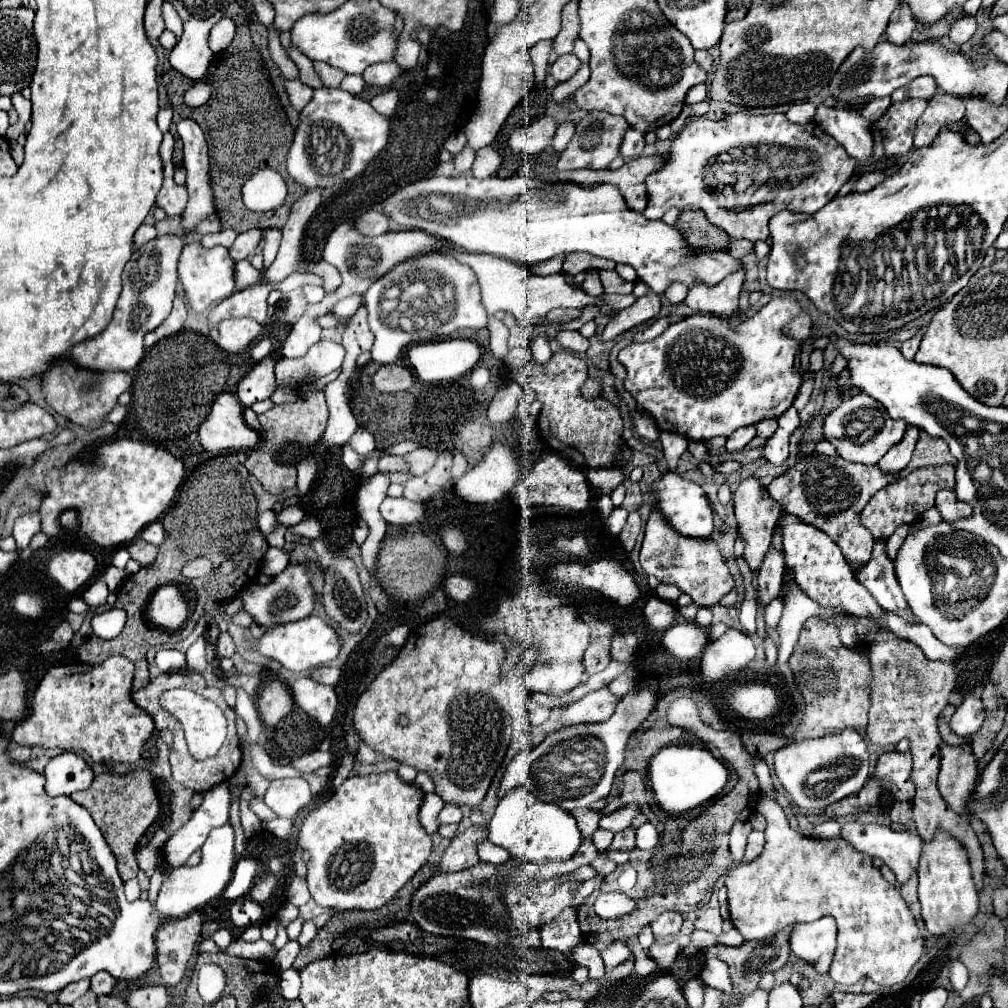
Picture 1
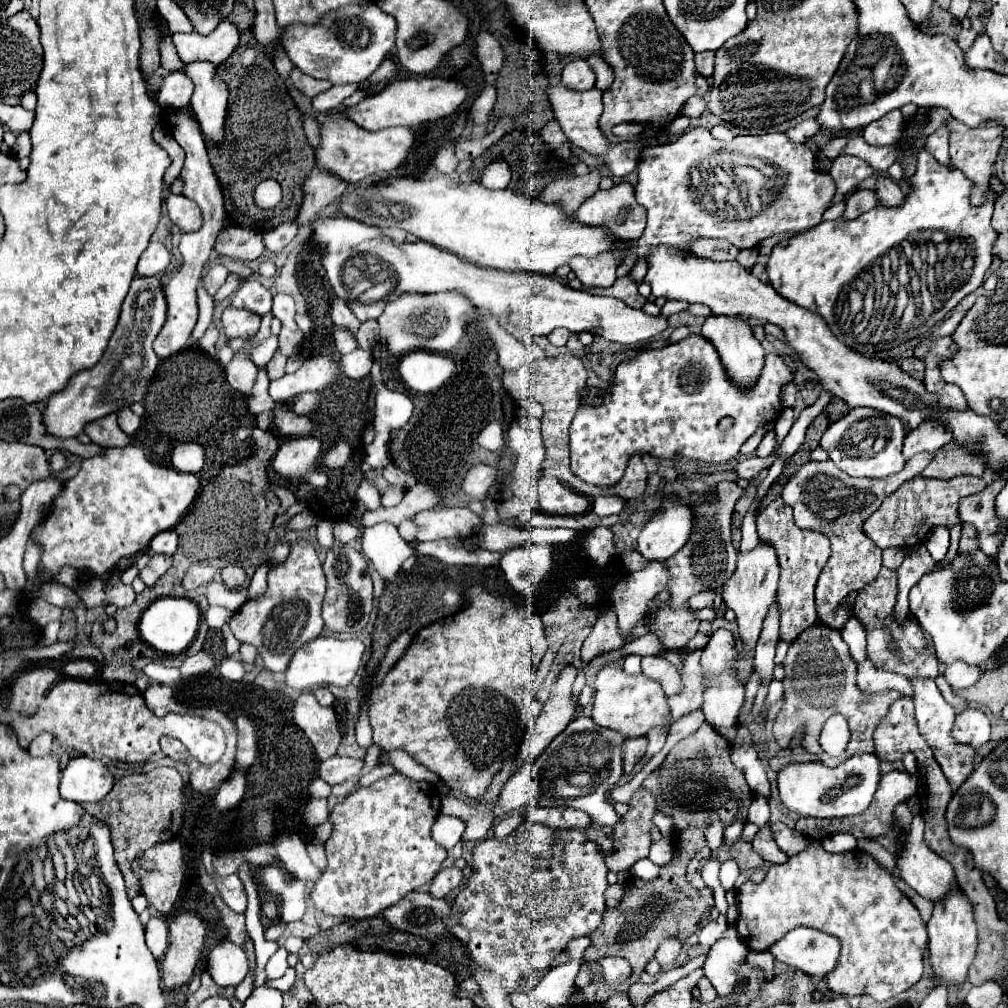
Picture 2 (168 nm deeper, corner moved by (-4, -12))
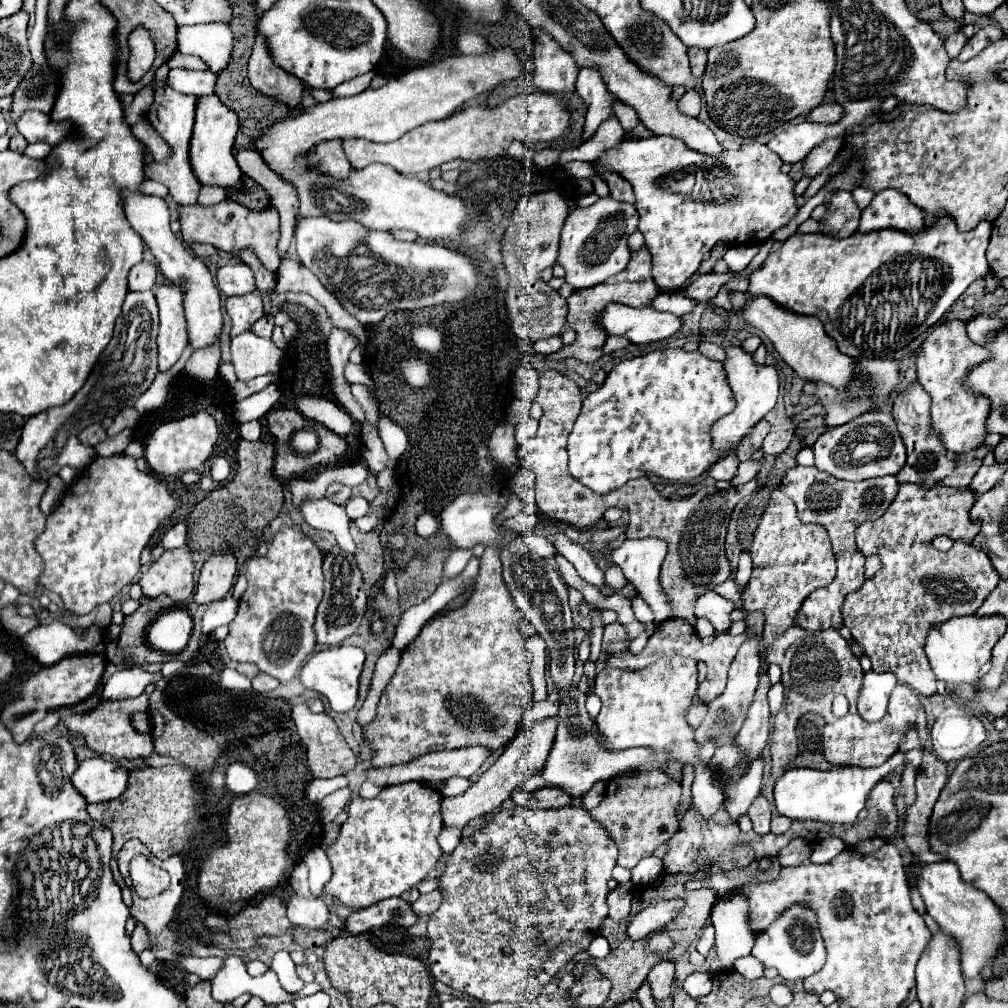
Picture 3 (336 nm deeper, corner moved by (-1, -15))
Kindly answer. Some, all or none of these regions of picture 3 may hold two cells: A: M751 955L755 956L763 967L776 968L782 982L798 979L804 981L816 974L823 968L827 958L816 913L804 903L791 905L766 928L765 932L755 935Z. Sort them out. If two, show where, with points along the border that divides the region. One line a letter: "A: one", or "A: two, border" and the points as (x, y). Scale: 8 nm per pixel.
A: one

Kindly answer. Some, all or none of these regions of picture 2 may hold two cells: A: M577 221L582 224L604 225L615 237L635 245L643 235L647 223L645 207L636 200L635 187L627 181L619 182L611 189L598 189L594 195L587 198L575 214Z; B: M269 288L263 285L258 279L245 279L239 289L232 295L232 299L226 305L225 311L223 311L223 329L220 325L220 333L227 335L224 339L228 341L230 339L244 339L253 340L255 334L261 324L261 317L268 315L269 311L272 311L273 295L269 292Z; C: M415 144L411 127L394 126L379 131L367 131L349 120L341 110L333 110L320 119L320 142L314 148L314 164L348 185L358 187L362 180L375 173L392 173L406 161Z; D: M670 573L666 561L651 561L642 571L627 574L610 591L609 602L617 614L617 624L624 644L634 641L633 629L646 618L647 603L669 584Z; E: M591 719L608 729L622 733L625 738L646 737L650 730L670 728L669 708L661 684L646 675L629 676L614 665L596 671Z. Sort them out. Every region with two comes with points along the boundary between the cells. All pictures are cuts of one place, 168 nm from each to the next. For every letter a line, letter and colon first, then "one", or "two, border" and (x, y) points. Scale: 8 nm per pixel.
A: one
B: two, border (227, 304), (235, 308), (254, 312), (260, 317)
C: one
D: one
E: one

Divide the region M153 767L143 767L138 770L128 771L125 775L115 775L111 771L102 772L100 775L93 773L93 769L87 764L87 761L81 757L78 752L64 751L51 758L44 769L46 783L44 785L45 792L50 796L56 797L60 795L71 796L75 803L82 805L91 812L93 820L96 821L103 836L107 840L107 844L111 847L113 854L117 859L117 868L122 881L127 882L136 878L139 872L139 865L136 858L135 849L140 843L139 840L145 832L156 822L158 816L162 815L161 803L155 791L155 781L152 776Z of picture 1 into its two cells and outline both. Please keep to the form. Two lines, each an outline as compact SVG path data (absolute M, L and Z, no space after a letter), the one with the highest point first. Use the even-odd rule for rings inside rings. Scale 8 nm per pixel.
M64 751L51 758L44 769L46 783L44 785L45 792L50 796L56 797L60 795L71 796L76 791L88 789L93 783L95 773L87 764L87 761L81 757L78 752Z
M143 767L128 771L125 775L115 775L111 771L96 775L88 789L72 793L71 799L91 812L107 844L111 847L117 859L117 868L122 881L127 882L136 878L139 865L135 849L145 832L162 815L161 803L155 791L155 781L152 776L153 767Z

